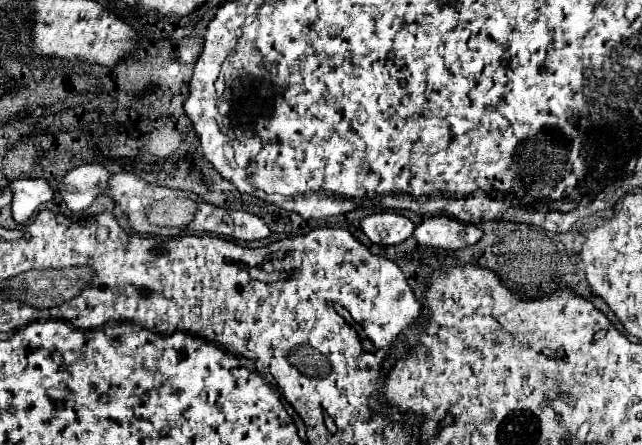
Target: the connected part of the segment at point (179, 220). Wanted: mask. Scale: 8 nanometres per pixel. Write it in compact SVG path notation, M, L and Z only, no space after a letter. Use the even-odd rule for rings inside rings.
M130 173L112 175L104 189L104 195L108 195L114 201L114 205L122 209L122 213L128 217L132 231L142 233L142 235L150 233L150 235L174 237L176 231L186 231L186 233L194 231L194 233L224 235L224 237L232 237L238 241L254 241L254 239L264 239L270 233L266 223L252 213L220 209L220 207L200 201L194 193L150 185Z

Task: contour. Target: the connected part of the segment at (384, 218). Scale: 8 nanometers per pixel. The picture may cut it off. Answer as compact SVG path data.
M376 213L362 221L362 231L374 245L398 245L414 233L414 223L398 213Z

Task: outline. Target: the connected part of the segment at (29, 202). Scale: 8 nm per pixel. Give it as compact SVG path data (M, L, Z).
M22 179L22 181L12 181L10 189L14 193L12 197L12 219L16 223L26 223L32 213L42 205L48 203L54 195L52 187L44 179Z

